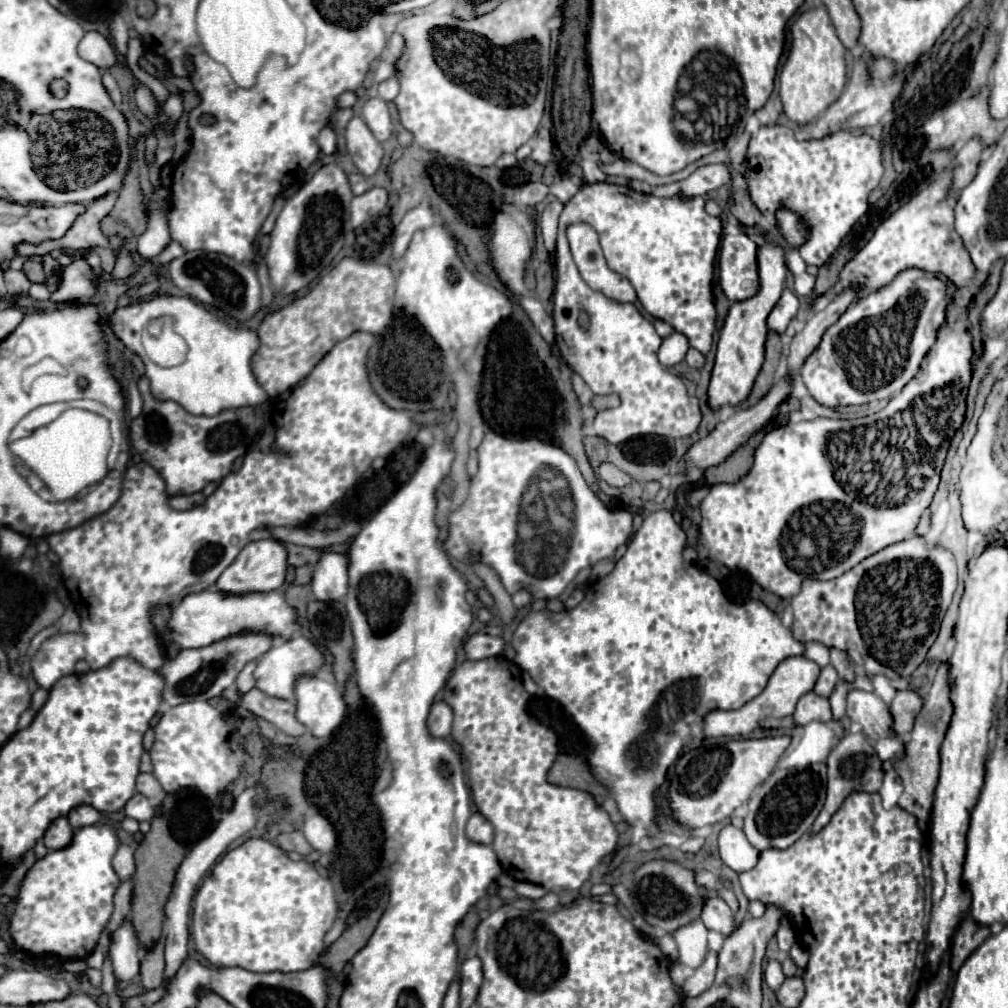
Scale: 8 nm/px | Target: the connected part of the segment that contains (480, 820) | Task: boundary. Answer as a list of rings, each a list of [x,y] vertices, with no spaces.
[[[475,812],[467,822],[467,838],[475,844],[489,846],[493,842],[493,836],[493,826],[479,812]]]

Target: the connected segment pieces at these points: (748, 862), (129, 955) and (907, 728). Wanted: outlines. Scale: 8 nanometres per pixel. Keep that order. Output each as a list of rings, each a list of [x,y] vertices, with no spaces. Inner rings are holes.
[[[727,824],[719,834],[719,852],[723,862],[735,872],[751,870],[759,860],[759,850],[755,850],[743,830]]]
[[[125,922],[111,940],[111,962],[115,968],[117,980],[131,982],[139,976],[139,944],[135,930],[129,928],[129,922]]]
[[[905,690],[905,692],[897,692],[895,698],[889,704],[891,716],[893,716],[893,734],[897,732],[899,736],[911,732],[913,726],[913,718],[915,714],[921,710],[921,696],[913,690]]]

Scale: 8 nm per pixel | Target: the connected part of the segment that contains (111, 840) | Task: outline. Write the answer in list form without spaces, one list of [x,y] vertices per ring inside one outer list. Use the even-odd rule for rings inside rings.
[[[85,826],[71,844],[39,858],[19,884],[9,932],[13,944],[33,956],[85,960],[99,942],[113,912],[113,894],[119,886],[111,860],[119,840],[109,826]]]

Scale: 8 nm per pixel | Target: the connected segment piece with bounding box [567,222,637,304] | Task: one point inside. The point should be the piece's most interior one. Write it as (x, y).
(587, 254)

